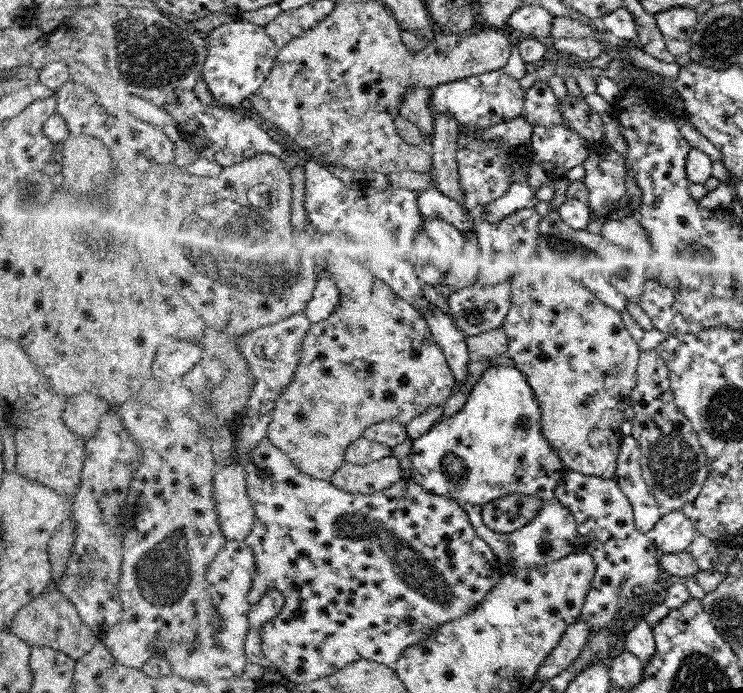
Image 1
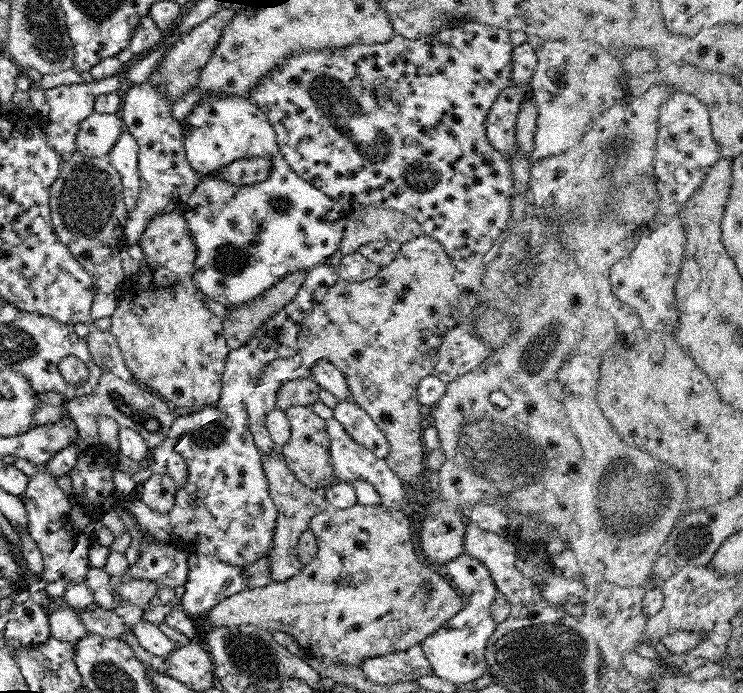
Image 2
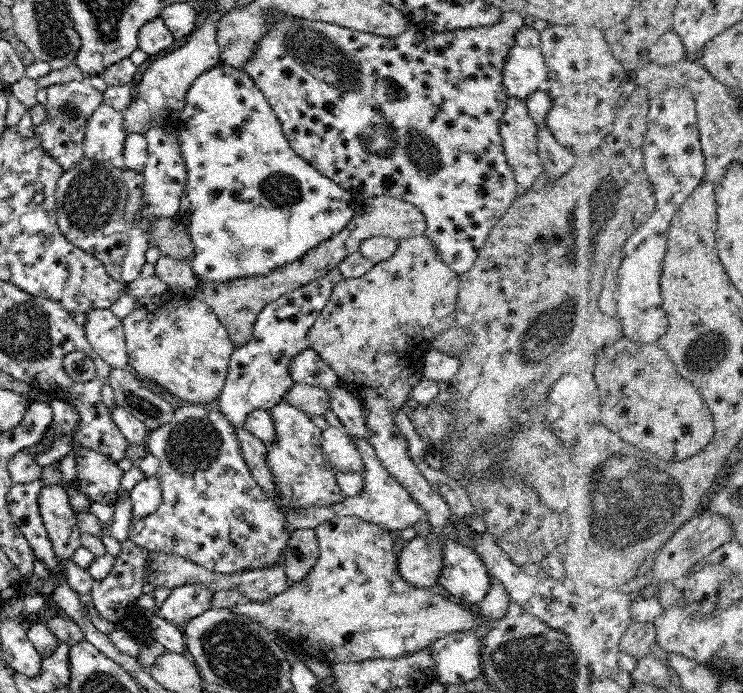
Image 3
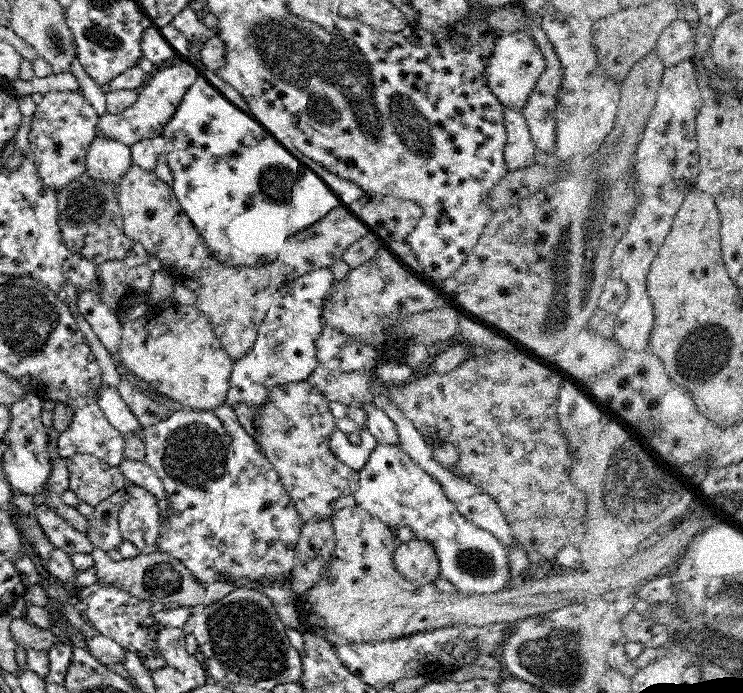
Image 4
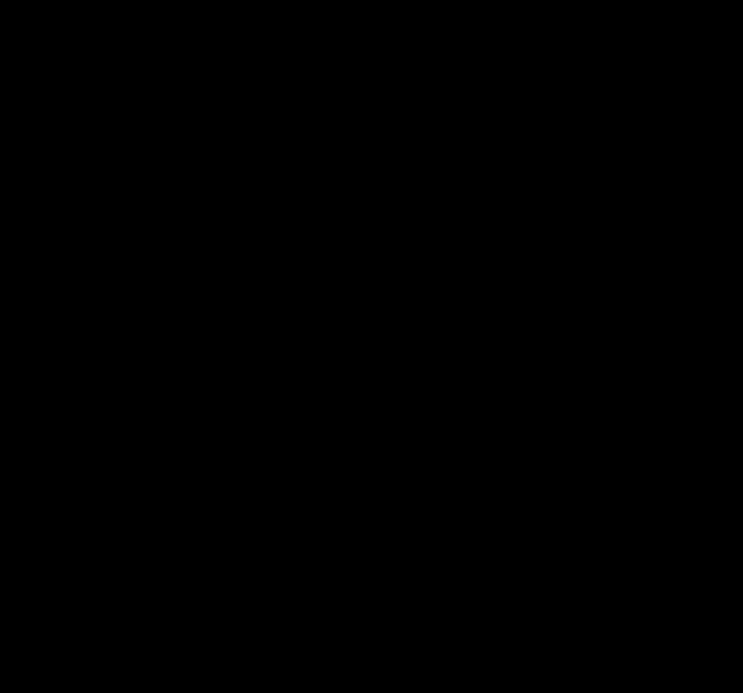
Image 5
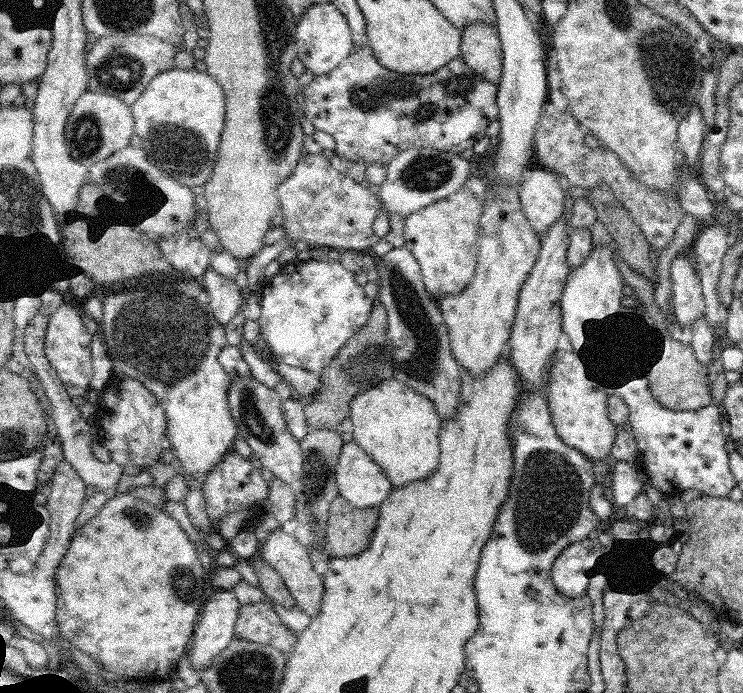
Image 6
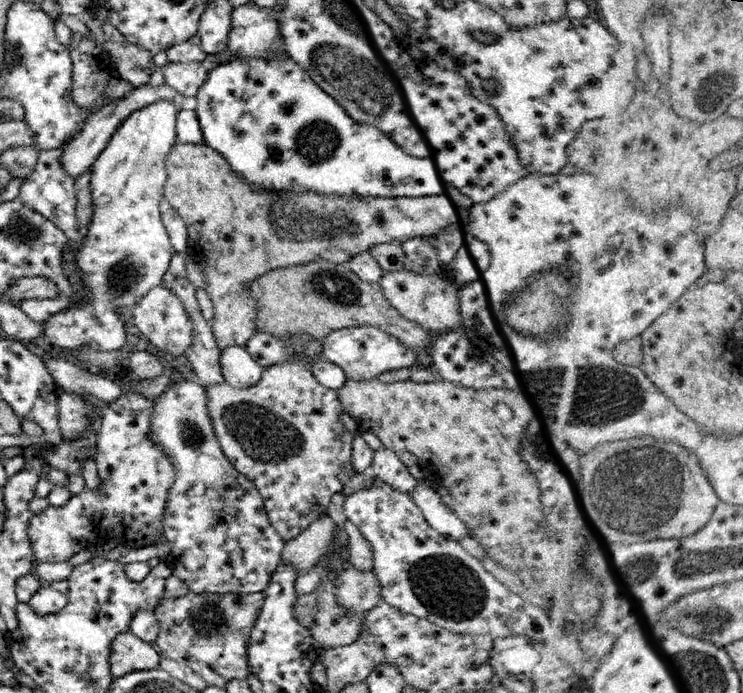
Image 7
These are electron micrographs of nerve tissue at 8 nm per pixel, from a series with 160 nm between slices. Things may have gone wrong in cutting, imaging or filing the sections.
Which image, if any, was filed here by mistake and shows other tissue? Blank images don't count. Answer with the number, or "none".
6

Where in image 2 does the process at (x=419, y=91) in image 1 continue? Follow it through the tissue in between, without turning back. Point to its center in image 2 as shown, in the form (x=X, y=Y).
(x=295, y=504)

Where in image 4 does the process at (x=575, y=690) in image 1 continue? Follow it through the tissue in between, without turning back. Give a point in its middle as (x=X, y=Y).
(x=332, y=82)

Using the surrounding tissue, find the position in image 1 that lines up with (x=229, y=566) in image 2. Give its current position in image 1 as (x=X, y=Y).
(x=483, y=100)

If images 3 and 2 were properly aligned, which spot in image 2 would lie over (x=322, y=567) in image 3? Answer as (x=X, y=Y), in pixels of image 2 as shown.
(x=330, y=560)

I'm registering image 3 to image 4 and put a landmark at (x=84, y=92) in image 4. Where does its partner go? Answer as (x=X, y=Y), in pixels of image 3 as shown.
(x=79, y=90)

